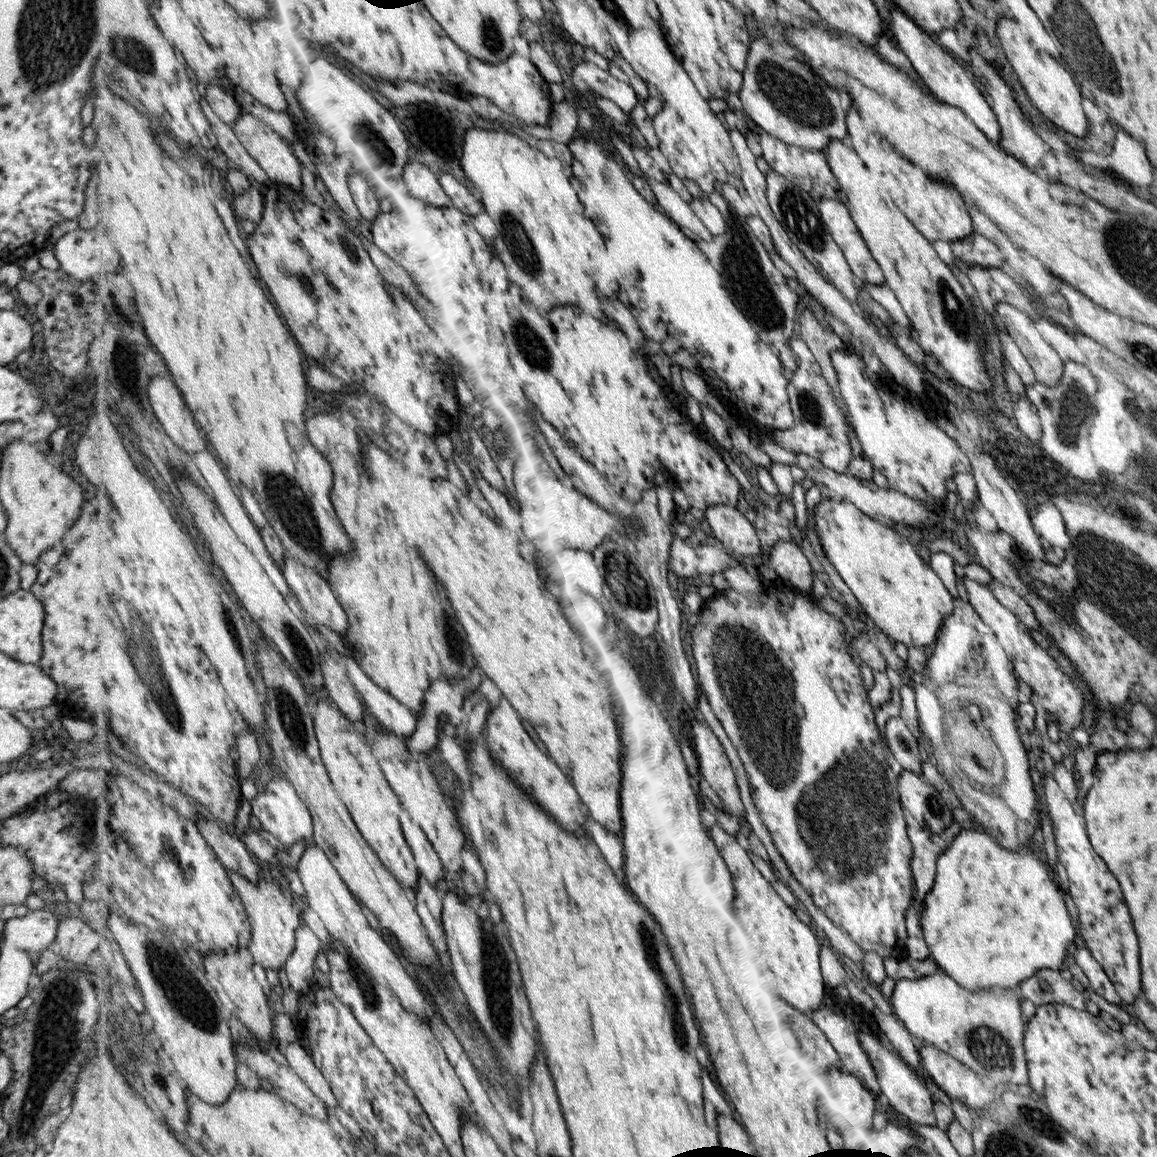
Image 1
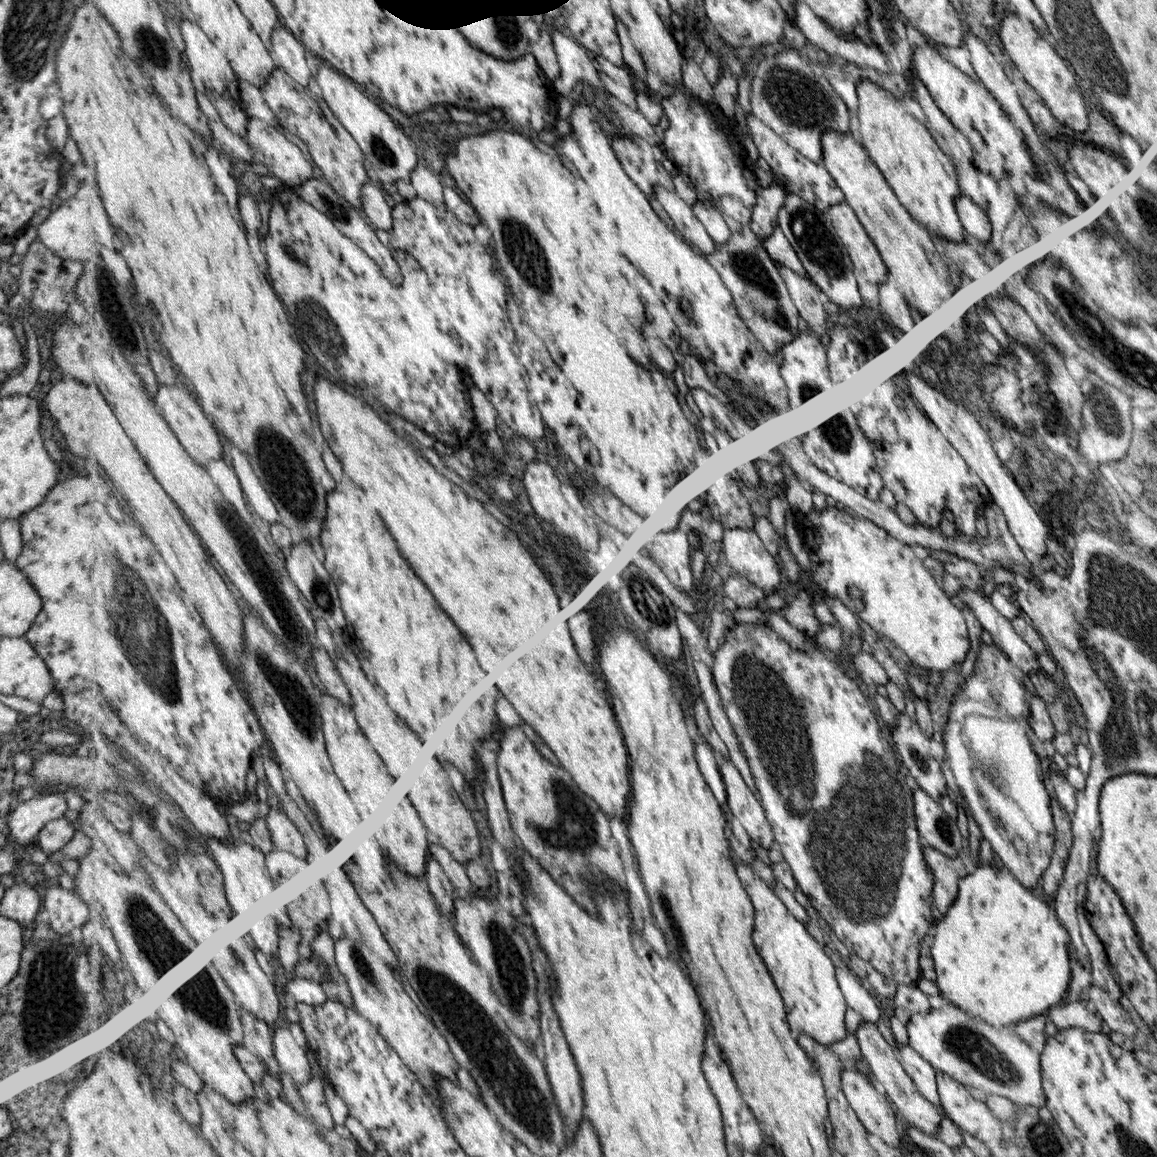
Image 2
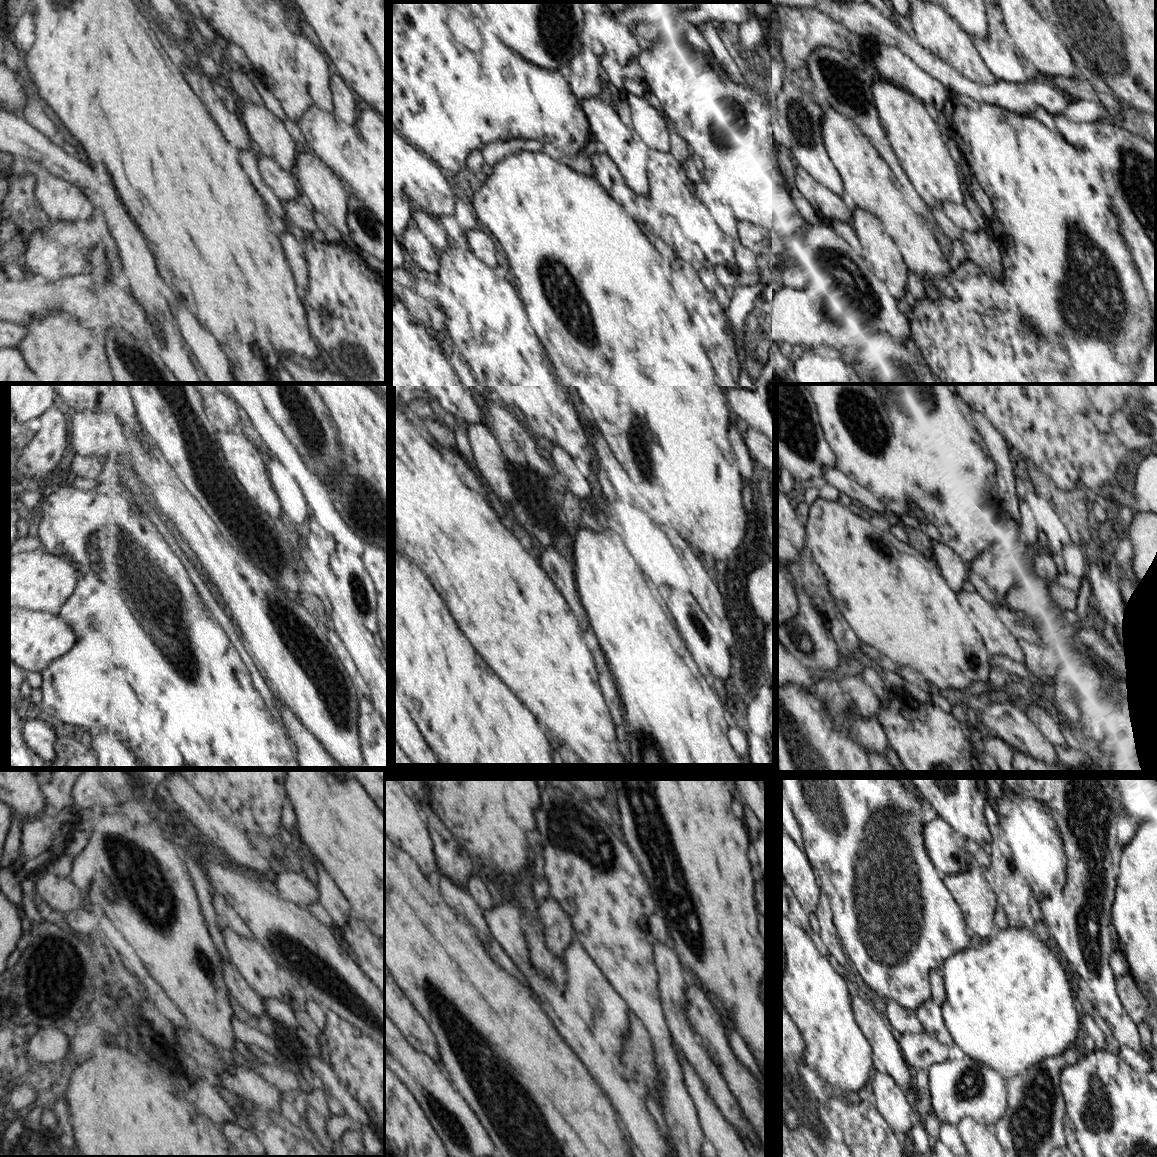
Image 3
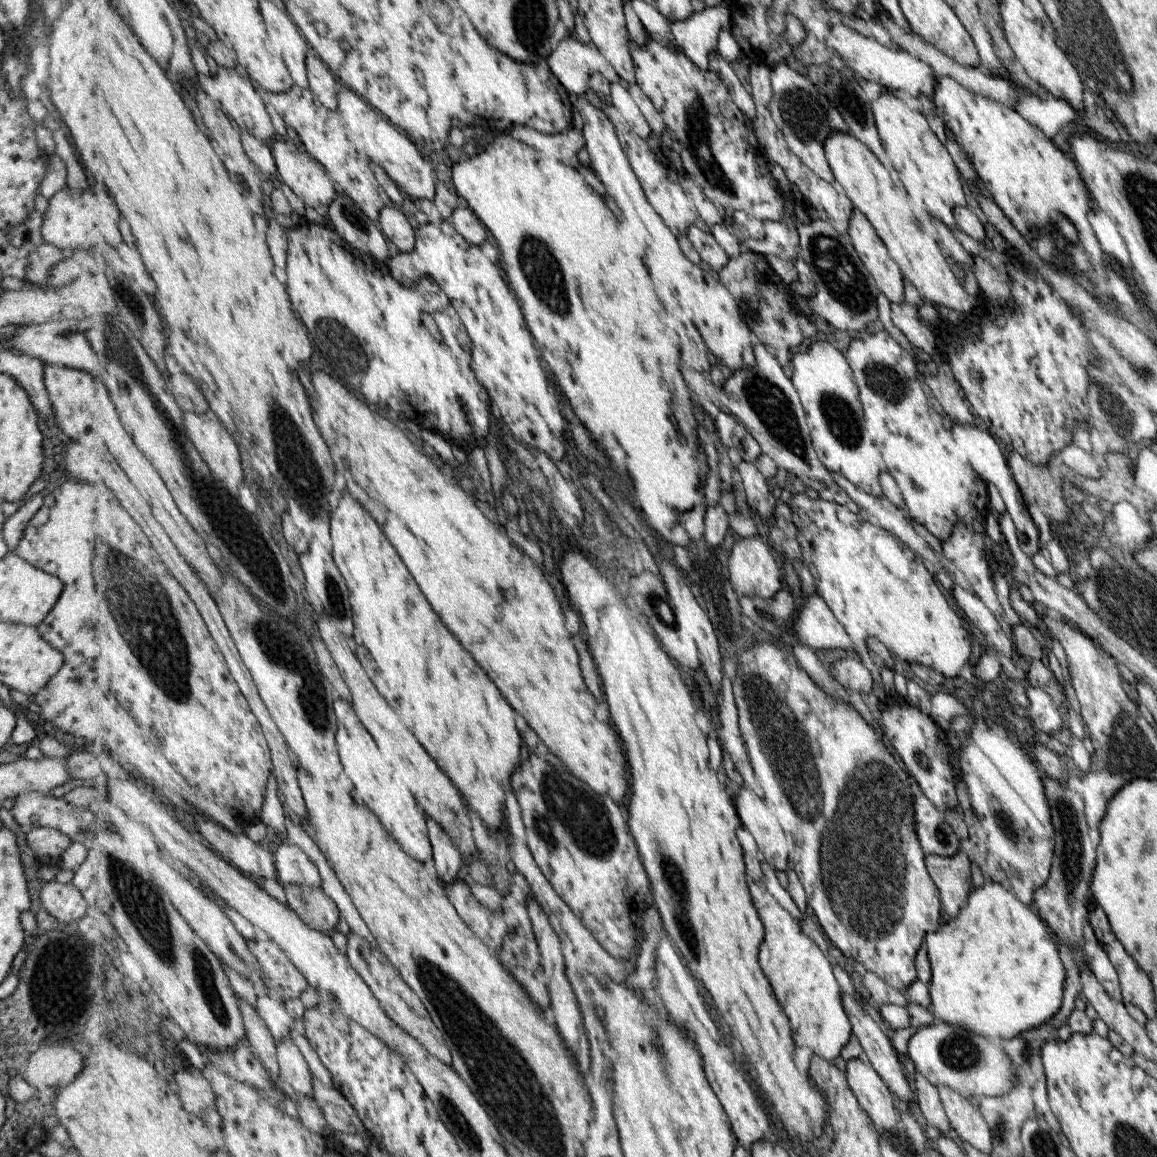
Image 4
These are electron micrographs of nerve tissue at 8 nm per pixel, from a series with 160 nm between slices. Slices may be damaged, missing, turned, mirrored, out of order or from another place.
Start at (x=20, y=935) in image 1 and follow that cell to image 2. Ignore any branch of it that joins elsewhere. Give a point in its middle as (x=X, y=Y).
(x=19, y=902)

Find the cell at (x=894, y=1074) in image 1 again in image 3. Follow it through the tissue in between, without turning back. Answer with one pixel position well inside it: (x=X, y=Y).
(x=889, y=1056)

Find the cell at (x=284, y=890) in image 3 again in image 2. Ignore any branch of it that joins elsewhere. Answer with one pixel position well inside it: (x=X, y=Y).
(x=285, y=835)

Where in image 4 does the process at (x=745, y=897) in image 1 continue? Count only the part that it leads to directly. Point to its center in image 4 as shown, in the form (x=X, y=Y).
(x=799, y=971)

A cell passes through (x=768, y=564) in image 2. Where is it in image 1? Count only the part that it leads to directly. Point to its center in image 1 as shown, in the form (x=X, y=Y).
(x=737, y=532)

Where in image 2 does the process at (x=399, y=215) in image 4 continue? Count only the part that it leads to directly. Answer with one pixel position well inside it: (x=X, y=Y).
(x=379, y=211)

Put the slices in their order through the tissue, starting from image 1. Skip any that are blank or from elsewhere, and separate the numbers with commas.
1, 2, 4, 3

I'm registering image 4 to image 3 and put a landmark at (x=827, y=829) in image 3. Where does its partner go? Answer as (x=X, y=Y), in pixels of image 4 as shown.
(x=814, y=817)

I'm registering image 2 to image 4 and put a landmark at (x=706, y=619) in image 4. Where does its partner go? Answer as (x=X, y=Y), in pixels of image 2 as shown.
(x=710, y=623)

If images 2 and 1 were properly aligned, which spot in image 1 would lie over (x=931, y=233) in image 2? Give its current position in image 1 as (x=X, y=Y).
(x=934, y=234)

